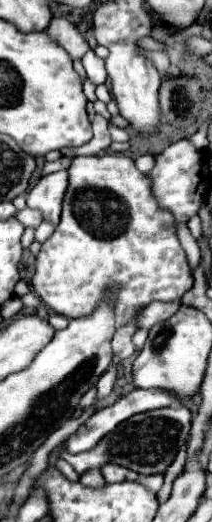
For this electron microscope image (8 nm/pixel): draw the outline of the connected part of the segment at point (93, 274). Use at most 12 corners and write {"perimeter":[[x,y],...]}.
{"perimeter":[[74,157],[30,281],[54,313],[116,327],[192,287],[150,179]]}

